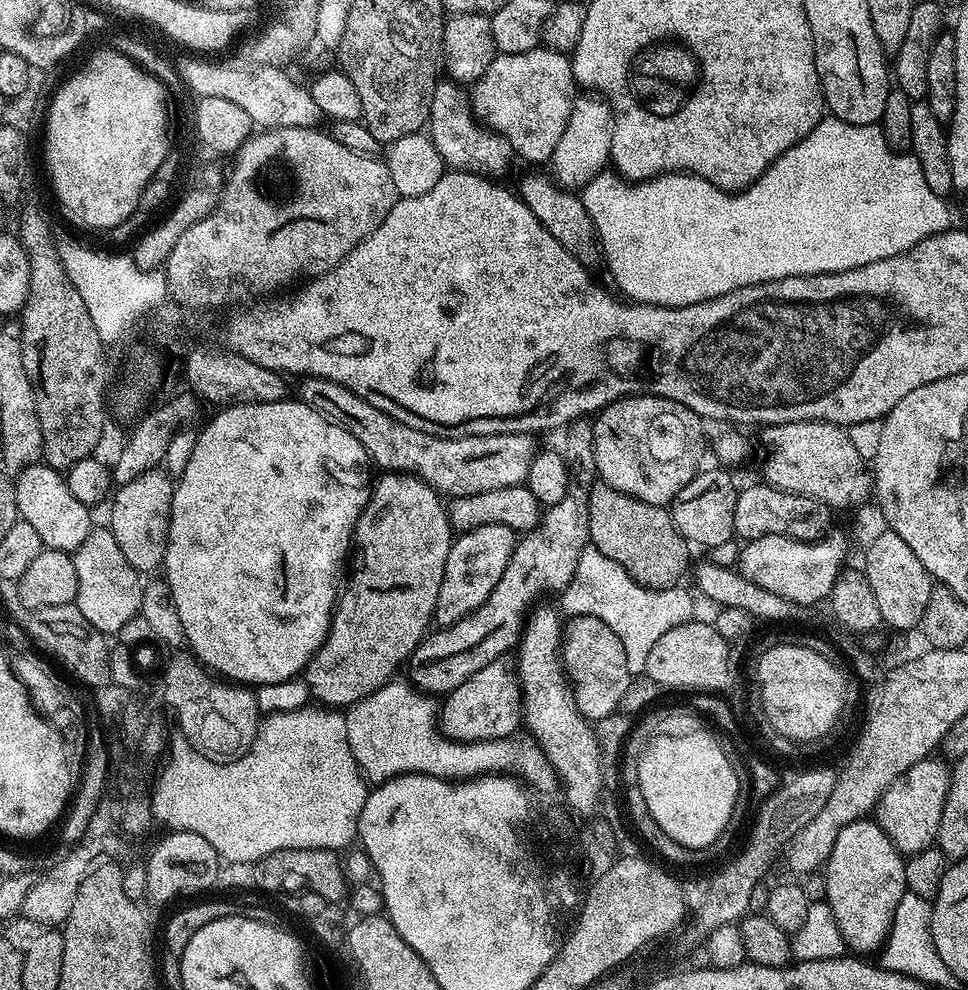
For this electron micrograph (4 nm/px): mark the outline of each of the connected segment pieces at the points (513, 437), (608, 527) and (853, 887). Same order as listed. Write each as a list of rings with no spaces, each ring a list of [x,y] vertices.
[[[310,376],[301,379],[299,384],[299,399],[306,406],[318,410],[318,414],[322,414],[332,424],[342,426],[342,430],[354,434],[377,469],[380,467],[384,472],[403,472],[416,476],[444,498],[482,494],[486,490],[502,490],[506,486],[524,484],[528,479],[530,462],[538,451],[538,445],[531,440],[531,435],[519,436],[516,432],[505,430],[495,434],[464,436],[461,440],[431,436],[422,430],[414,430],[414,426],[406,426],[390,418],[390,414],[382,414],[378,406],[370,406],[370,402],[346,390],[346,386],[338,386],[338,382]]]
[[[603,482],[593,484],[590,490],[588,538],[606,558],[614,558],[644,588],[659,590],[679,585],[688,568],[690,545],[674,526],[671,511],[622,494]]]
[[[865,818],[850,822],[850,826],[846,826],[838,834],[826,865],[826,871],[823,873],[823,876],[825,875],[824,888],[828,891],[826,903],[834,914],[838,930],[842,934],[845,945],[853,953],[879,953],[883,949],[888,932],[892,929],[892,919],[898,910],[898,902],[902,902],[904,893],[908,891],[904,862],[905,857],[894,846],[894,842],[886,838],[884,831],[876,825],[875,819]]]

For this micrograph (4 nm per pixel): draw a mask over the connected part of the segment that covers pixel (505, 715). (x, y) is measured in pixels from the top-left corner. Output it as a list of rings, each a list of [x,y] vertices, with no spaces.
[[[511,655],[494,658],[490,666],[482,666],[478,674],[470,674],[462,686],[447,693],[443,700],[439,705],[439,730],[449,740],[506,738],[522,724],[522,693],[517,661]]]

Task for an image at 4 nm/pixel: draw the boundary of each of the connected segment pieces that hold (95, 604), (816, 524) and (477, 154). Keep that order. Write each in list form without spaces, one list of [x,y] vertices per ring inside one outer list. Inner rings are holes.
[[[93,526],[86,534],[86,542],[71,553],[74,570],[78,570],[78,594],[75,606],[82,610],[86,622],[105,634],[118,634],[130,618],[141,615],[144,604],[144,588],[140,585],[141,573],[136,571],[126,557],[118,542],[114,542],[112,529],[107,526]]]
[[[767,482],[759,483],[752,484],[749,488],[741,487],[736,493],[734,530],[741,541],[757,540],[763,536],[789,536],[795,540],[811,542],[821,539],[829,531],[828,523],[831,522],[833,513],[827,504],[809,496],[783,492]]]
[[[437,83],[427,116],[426,132],[445,165],[454,172],[469,172],[488,180],[503,181],[518,157],[505,136],[479,126],[472,115],[470,96],[459,83]]]

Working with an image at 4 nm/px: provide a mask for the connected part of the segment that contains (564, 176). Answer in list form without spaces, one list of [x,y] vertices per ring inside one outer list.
[[[580,94],[572,101],[570,118],[562,139],[554,146],[550,161],[551,175],[556,183],[565,190],[580,190],[595,176],[609,167],[612,154],[612,110],[603,99],[592,94]]]

